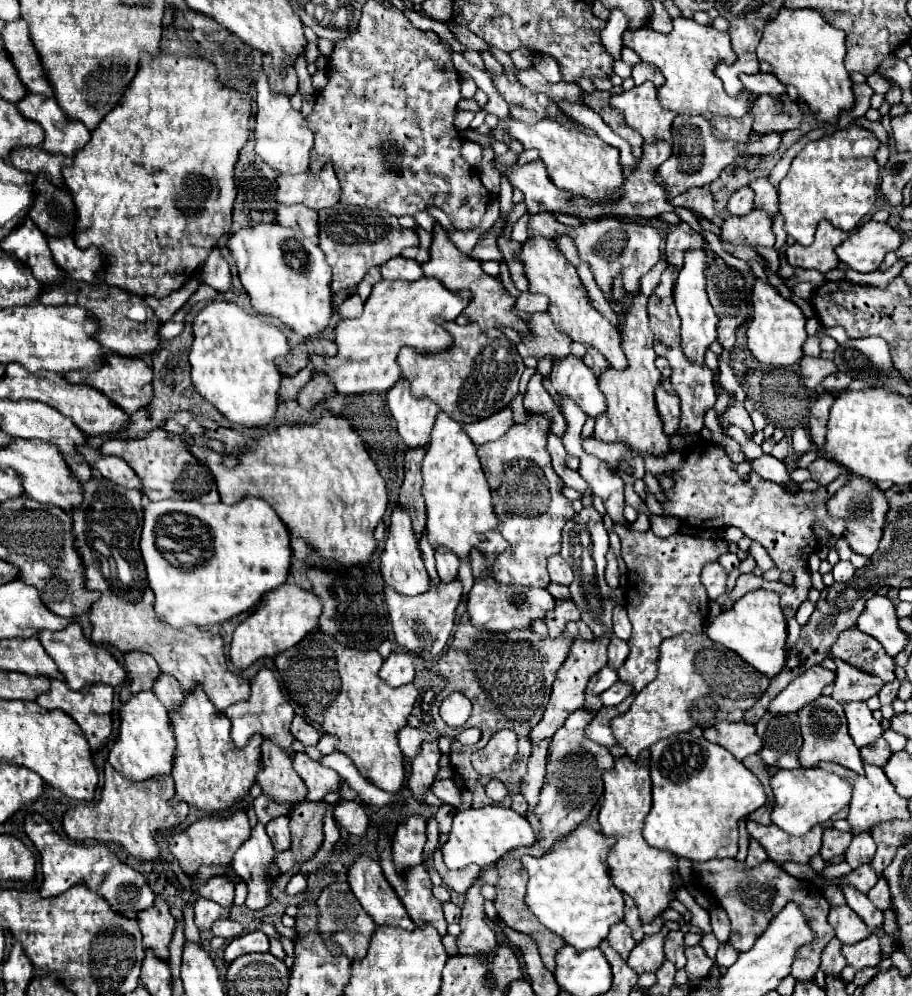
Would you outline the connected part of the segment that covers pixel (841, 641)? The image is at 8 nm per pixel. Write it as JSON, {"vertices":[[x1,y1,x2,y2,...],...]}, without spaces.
{"vertices":[[848,628,838,636,830,648,830,658,848,662,850,666,880,676,884,682,894,680,894,658,890,658,882,644,858,628]]}

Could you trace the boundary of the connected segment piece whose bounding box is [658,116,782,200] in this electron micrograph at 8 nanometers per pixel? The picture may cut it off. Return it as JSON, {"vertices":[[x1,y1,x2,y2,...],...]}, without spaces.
{"vertices":[[676,116,672,124,672,136,674,136,672,156,658,168,668,200,672,200,678,194,688,192,694,186,706,186,714,182,720,176,720,172,736,160,738,154,766,156,766,154,776,152,782,140,780,132,768,132,760,140,750,142,750,144,732,144,732,140,716,140,716,136,712,136,710,122,702,116]]}

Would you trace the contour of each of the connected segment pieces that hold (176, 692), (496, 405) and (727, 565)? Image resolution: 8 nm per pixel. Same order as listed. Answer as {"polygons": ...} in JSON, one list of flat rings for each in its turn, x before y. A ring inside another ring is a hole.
{"polygons":[[[162,676,160,680,154,684,152,688,158,696,158,700,168,708,168,710,178,710,180,704,184,704,184,692,180,690,180,686,176,684,176,680,172,680,172,676]],[[444,324,454,338,454,346,442,354,424,356,412,348,402,348,396,362,402,370,402,378,410,382,414,398,430,398,460,424,484,420,502,408,506,408,518,394,518,380,524,372,522,356,516,352,516,344,502,332,486,334,476,324,456,326],[478,358,478,360,476,360]],[[732,552,724,553,722,556,720,556,718,562,722,565,727,573,730,573,733,569,738,568,740,564,740,560,737,555]]]}

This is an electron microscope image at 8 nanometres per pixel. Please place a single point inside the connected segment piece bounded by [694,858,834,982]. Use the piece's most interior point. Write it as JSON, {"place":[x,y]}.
{"place":[753,897]}

